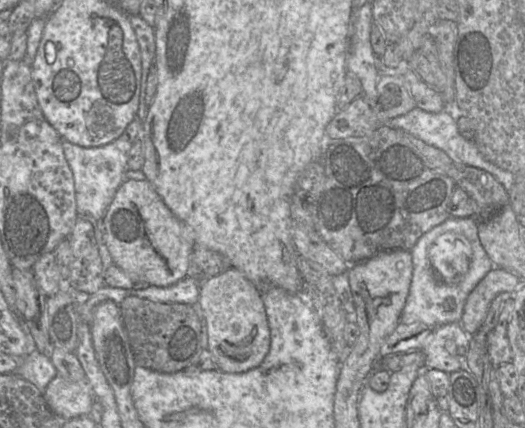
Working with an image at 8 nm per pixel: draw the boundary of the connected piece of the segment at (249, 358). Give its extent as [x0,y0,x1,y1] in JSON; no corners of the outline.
[191,268,270,373]

